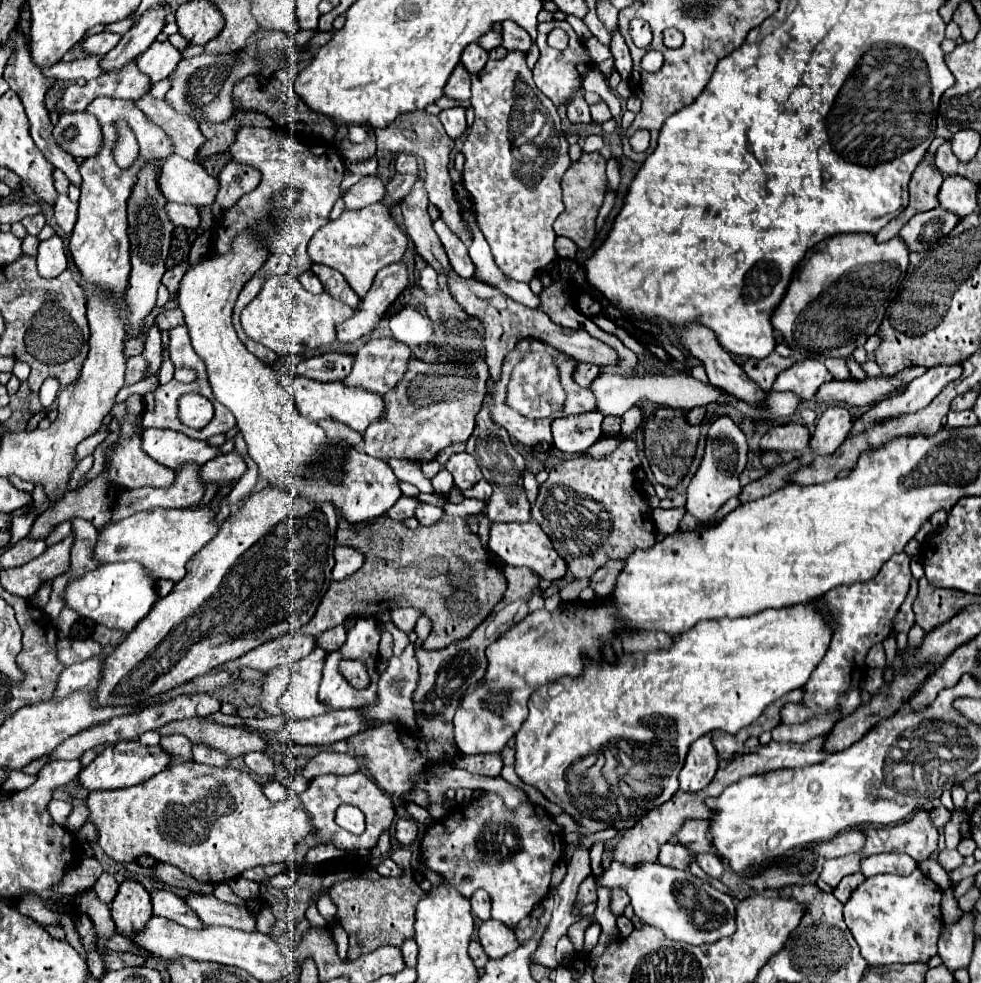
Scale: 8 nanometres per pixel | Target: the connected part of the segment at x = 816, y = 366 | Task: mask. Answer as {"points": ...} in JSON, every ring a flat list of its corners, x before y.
{"points":[[806,359,788,371,782,371,774,381,774,391,796,391,798,395,804,395,804,399,812,399,820,385,830,379,832,375,822,363]]}

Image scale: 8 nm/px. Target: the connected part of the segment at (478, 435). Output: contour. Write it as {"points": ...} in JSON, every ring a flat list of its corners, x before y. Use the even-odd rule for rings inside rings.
{"points":[[484,405,482,411,476,415,476,429,466,443,466,453,470,453,472,457,480,457,480,469,496,493,488,499,488,505,486,505,486,515,488,515,490,523,528,521,530,503,522,489,522,473,526,469,524,457,510,443,508,431,504,431,500,425,492,423,492,419,488,415,488,405]]}

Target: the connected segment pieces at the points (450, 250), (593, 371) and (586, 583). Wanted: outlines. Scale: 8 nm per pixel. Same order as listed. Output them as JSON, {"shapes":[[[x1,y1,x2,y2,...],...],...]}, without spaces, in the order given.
{"shapes":[[[442,219,434,221,434,231,436,231,436,235,440,237,440,241,446,249,446,255,450,259,452,269,460,277,472,277,474,275,474,263,468,255,468,247,460,239,456,239,456,235,450,231,450,227]],[[578,363,576,367,576,383,584,389,592,387,592,381,600,375,600,367,598,365,590,365,590,363]],[[576,579,576,581,572,581,570,585,566,585,562,591,560,591,560,597,564,599,564,601,574,601,574,599,578,599,578,593,582,591,582,589,586,589,586,587,590,587,590,579]]]}

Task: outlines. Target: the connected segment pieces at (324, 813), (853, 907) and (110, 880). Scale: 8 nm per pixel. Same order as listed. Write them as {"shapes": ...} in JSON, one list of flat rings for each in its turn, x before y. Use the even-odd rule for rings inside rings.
{"shapes":[[[356,771,352,775,320,775,316,779,310,781,308,789,300,795,306,811,310,813,312,817,312,825,316,827,318,831,318,837,322,843,334,843,336,847,340,849,372,849,376,847,378,843,378,837,390,829,392,825,392,819,394,819,394,805,392,805,392,797,382,791,366,773,362,771],[342,803,348,803,348,805,354,805,358,807,364,815,366,815,366,831,356,837,352,833,348,833,346,829,338,827,336,821,334,821,334,813,336,813,336,807,340,807]],[[916,869,912,875,906,877,884,873,868,877,852,891,850,899,844,903,844,921,852,931,856,943,860,945,862,957,868,961,868,965,928,963,936,955,936,943,942,931,940,899,942,899,942,889,932,879,928,879,920,869]],[[102,873,102,875,100,875,100,879,96,881,96,885,94,885,92,889,94,889,96,897,98,897,102,903,110,905,110,903,112,903,112,899,116,897,116,893,118,893,118,883,116,883,116,879,114,879,112,875]]]}

